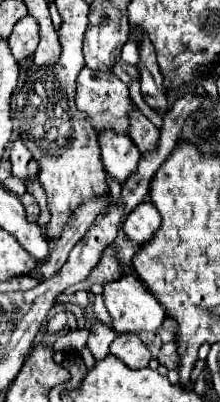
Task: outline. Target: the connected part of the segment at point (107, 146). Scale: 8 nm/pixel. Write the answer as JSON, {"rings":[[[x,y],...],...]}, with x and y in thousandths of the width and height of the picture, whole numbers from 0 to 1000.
{"rings":[[[514,321],[450,326],[450,366],[486,430],[505,430],[541,455],[559,455],[559,440],[614,425],[614,410],[641,391],[632,371],[577,331],[532,331]]]}

